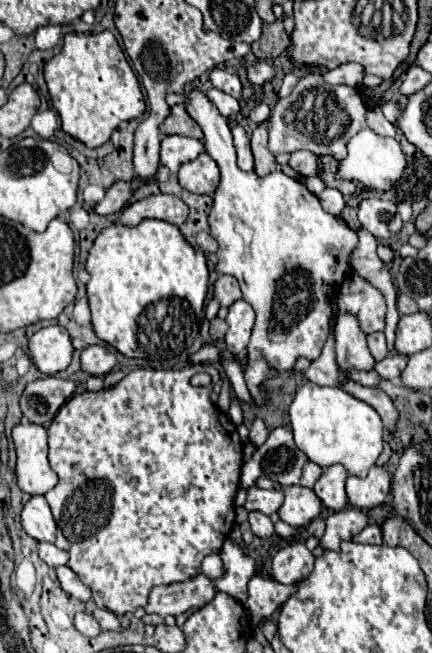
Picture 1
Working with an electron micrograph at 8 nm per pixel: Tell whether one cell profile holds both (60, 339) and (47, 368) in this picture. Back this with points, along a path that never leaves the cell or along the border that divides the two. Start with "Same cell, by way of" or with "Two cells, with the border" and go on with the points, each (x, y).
Same cell, by way of (53, 354)

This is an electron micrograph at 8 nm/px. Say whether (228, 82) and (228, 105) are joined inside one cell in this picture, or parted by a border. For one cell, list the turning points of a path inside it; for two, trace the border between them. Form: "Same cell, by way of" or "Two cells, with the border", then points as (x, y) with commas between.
Two cells, with the border (214, 88), (219, 89), (220, 91), (223, 91), (228, 95), (232, 95), (232, 97), (235, 97), (236, 99), (240, 100)

